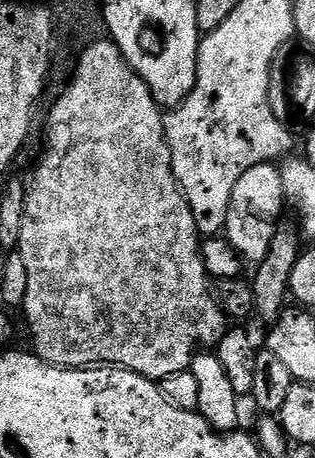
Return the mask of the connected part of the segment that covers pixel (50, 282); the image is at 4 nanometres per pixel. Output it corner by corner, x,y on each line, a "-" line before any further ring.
100,41
90,43
84,48
82,54
78,56
78,63
74,66
73,74
70,82
62,88
63,96
56,101
51,107
51,116
47,119
47,140
43,143
43,156
39,159
39,164
35,167
35,176
31,179
31,187
26,188
27,202
23,204
23,236
19,242
17,253
21,257
25,257
25,269
29,269
29,293
25,296
25,301
21,308
22,314
27,314
27,327
31,330
31,339
35,342
33,346
34,354
38,355
47,363
51,363
54,367
70,367
72,369
86,369
92,365
110,365
112,367
123,367
127,371
132,371
138,375
145,376
146,379
154,379
162,381
170,377
173,373
181,373
190,368
191,362
195,355
200,354
201,349
214,348
221,341
221,337
229,329
229,316
224,310
220,296
211,292
213,280
205,269
205,261
201,250
201,236
197,225
195,224
195,214
189,205
189,201
183,195
183,191
179,188
179,182
175,179
173,173
173,165
171,164
171,154
169,153
169,145
165,137
165,129
163,128
164,112
161,110
155,98
149,93
149,85
145,85
145,81
134,71
125,61
125,57
121,53
121,49
116,43
110,41

